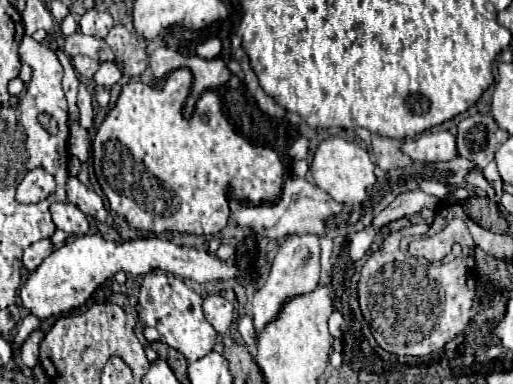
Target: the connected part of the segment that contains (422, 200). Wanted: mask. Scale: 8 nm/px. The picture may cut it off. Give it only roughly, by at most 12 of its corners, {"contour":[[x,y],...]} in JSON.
{"contour":[[418,188],[374,216],[374,228],[414,216],[424,208],[436,210],[440,198]]}

